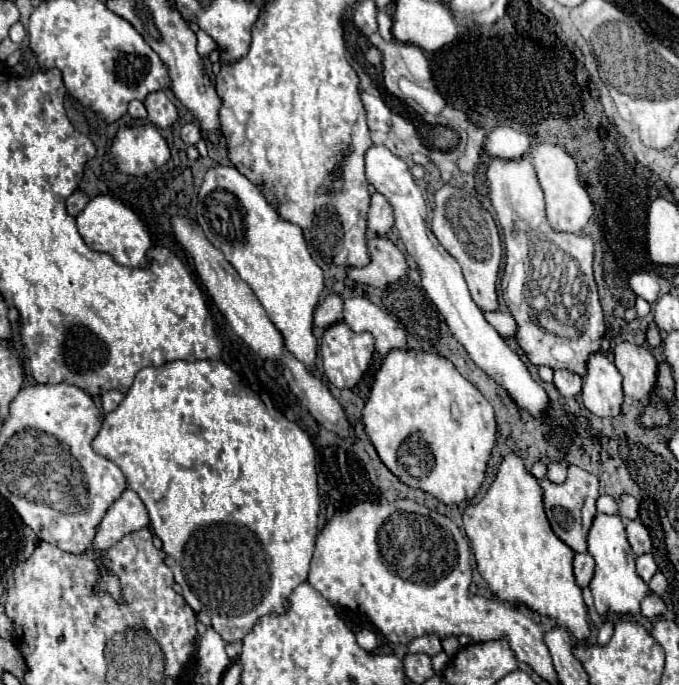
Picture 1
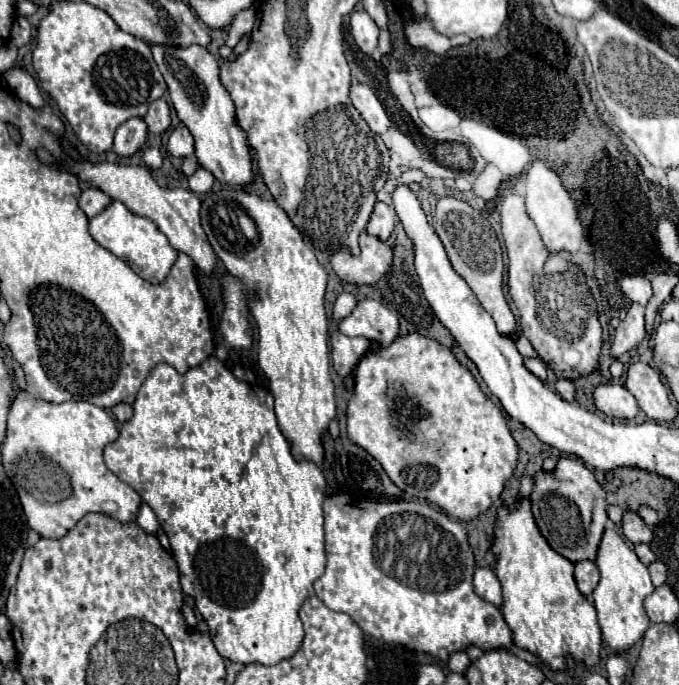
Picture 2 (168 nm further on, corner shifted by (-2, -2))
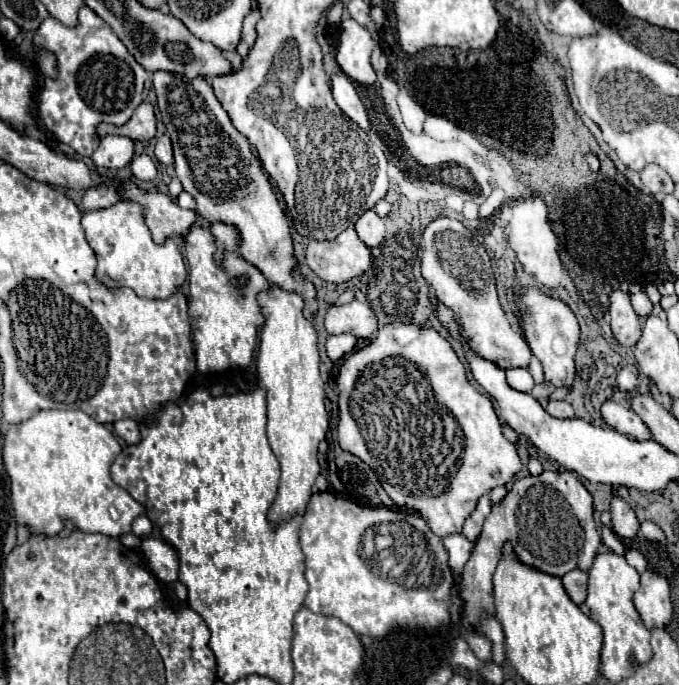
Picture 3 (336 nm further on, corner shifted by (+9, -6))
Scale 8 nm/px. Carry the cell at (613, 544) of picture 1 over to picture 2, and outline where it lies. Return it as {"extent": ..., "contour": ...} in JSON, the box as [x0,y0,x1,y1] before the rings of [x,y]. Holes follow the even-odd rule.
{"extent":[592,527,654,651],"contour":[[[608,527],[602,535],[598,555],[596,555],[596,565],[600,569],[600,581],[592,597],[598,611],[598,623],[600,623],[604,641],[612,649],[624,651],[630,645],[634,645],[650,627],[650,619],[642,607],[642,601],[654,591],[654,585],[650,581],[648,567],[640,563],[634,549],[612,527]]]}

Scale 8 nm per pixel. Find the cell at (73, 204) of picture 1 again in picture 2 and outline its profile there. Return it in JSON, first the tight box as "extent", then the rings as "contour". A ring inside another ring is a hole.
{"extent":[78,187,112,219],"contour":[[[88,187],[88,189],[82,191],[82,195],[80,195],[80,199],[78,199],[78,205],[80,205],[80,209],[82,209],[82,211],[88,215],[88,219],[90,219],[90,217],[98,215],[110,201],[112,201],[112,199],[110,199],[104,191],[100,191],[100,189],[96,189],[96,187]]]}

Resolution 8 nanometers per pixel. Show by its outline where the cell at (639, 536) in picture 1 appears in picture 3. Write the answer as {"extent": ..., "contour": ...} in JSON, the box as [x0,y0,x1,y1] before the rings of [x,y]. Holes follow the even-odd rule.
{"extent":[611,497,639,539],"contour":[[[621,497],[611,499],[611,525],[613,531],[623,539],[633,539],[639,531],[639,519]]]}

